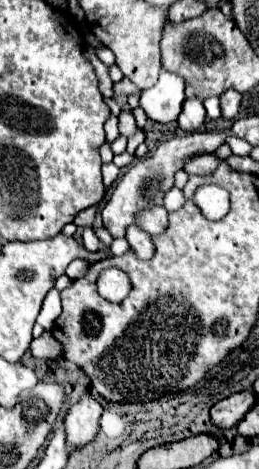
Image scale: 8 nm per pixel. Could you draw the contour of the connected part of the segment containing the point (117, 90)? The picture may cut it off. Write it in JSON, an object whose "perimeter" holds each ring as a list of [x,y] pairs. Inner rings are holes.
{"perimeter":[[[126,77],[123,78],[120,82],[115,83],[113,89],[114,89],[114,95],[112,99],[114,100],[116,100],[117,97],[121,94],[132,95],[141,92],[139,88],[133,82],[128,80],[128,78]]]}

